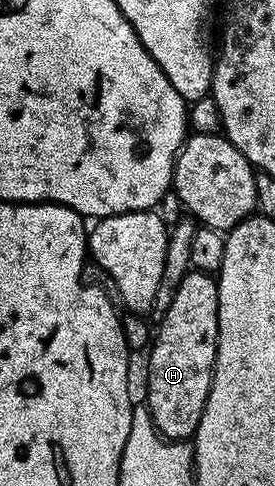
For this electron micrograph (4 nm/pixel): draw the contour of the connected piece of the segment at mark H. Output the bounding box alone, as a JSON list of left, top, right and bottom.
[147,270,219,440]

